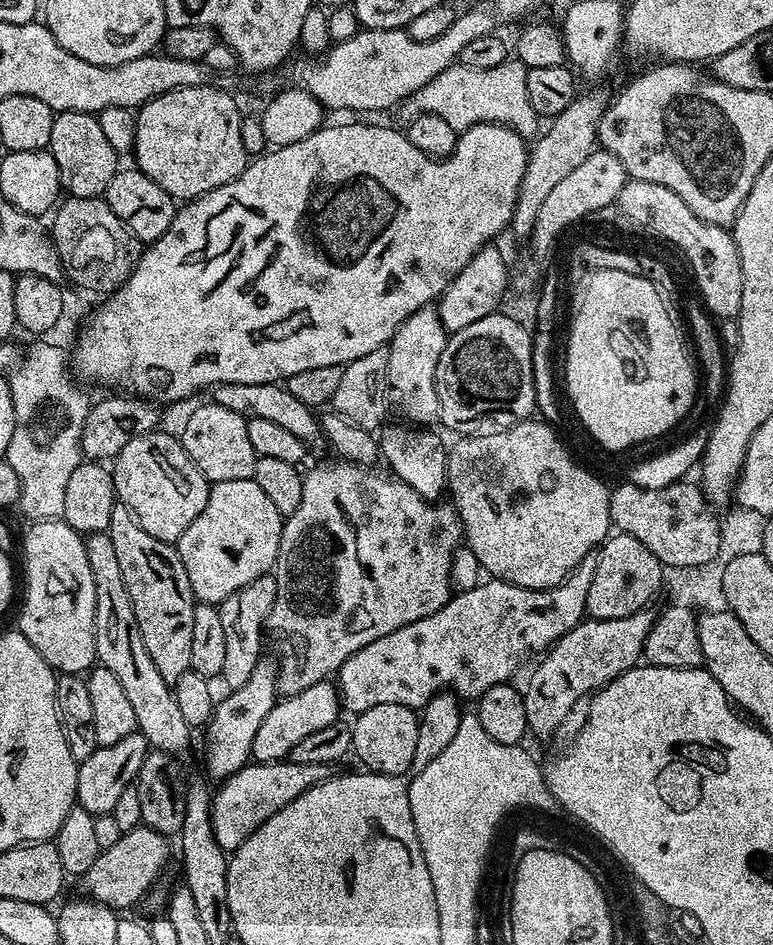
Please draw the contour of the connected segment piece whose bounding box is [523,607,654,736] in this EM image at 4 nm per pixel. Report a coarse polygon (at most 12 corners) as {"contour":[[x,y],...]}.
{"contour":[[651,607],[585,618],[523,689],[531,735],[641,663]]}

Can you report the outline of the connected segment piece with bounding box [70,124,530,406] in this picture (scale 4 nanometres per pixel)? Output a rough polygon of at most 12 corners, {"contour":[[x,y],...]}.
{"contour":[[321,126],[177,211],[72,352],[172,404],[385,347],[530,148]]}

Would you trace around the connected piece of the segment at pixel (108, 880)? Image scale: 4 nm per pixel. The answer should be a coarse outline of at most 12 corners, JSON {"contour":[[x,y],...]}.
{"contour":[[121,832],[82,877],[89,897],[132,908],[153,891],[169,837]]}

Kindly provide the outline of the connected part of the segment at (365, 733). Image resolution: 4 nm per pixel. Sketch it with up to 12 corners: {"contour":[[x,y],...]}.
{"contour":[[370,706],[351,721],[352,752],[370,772],[404,776],[417,709]]}

